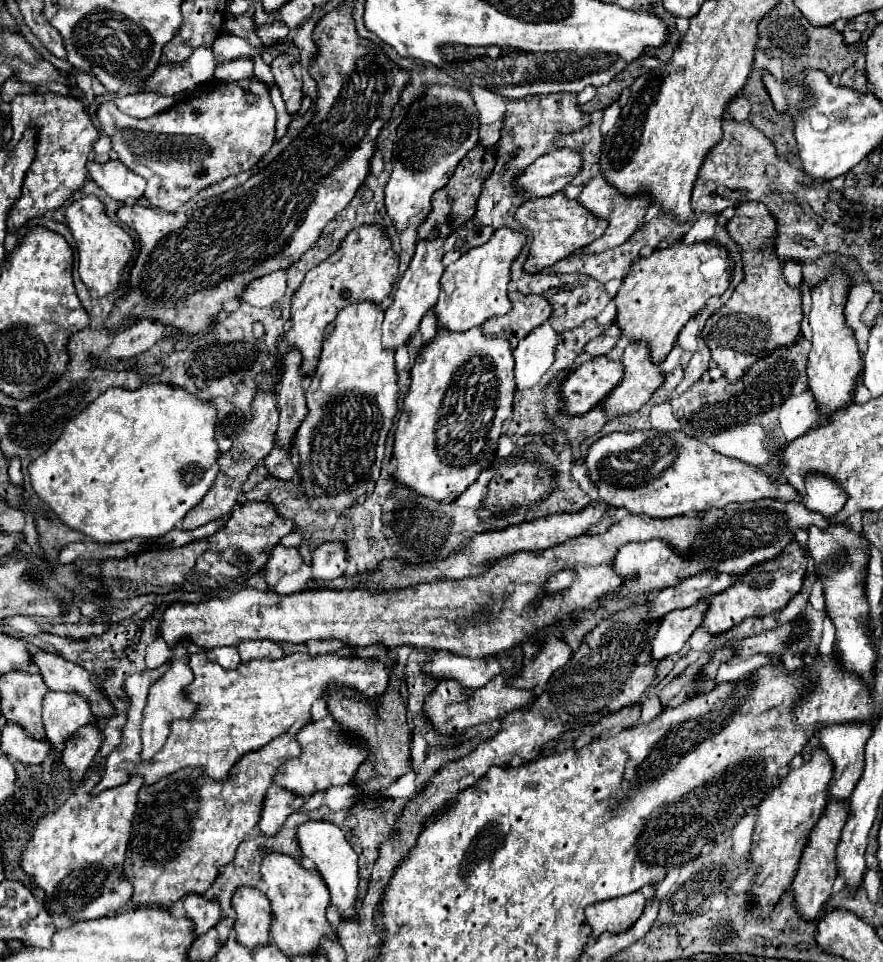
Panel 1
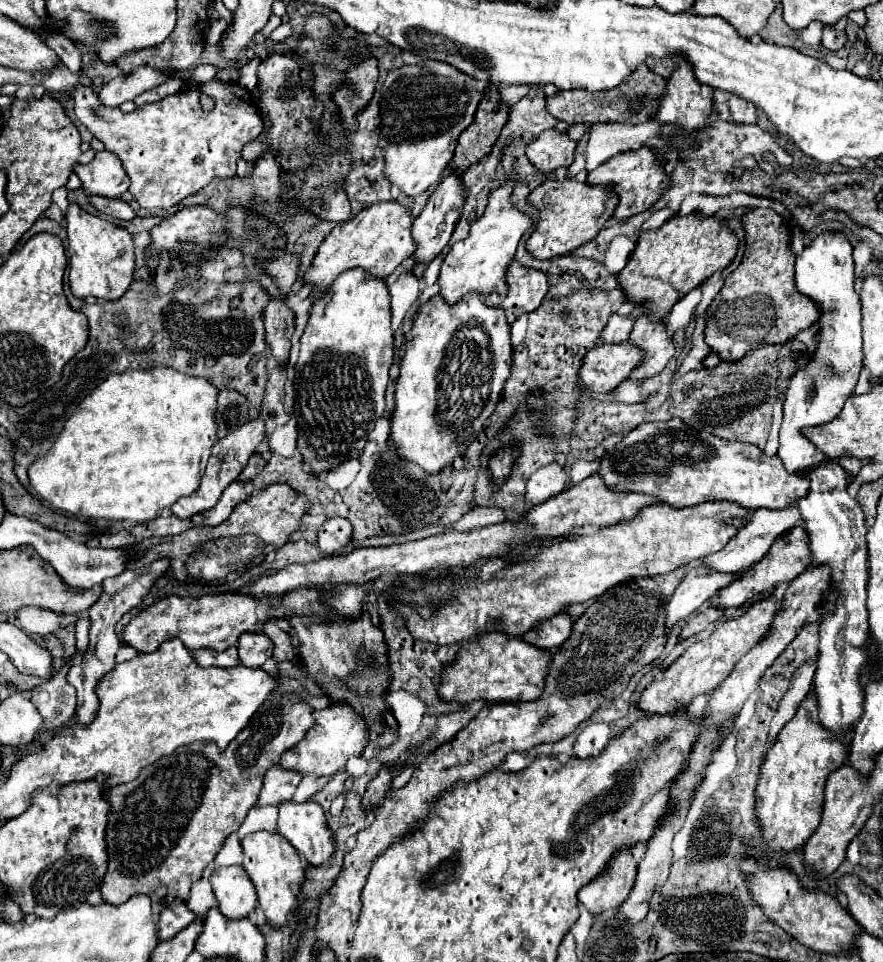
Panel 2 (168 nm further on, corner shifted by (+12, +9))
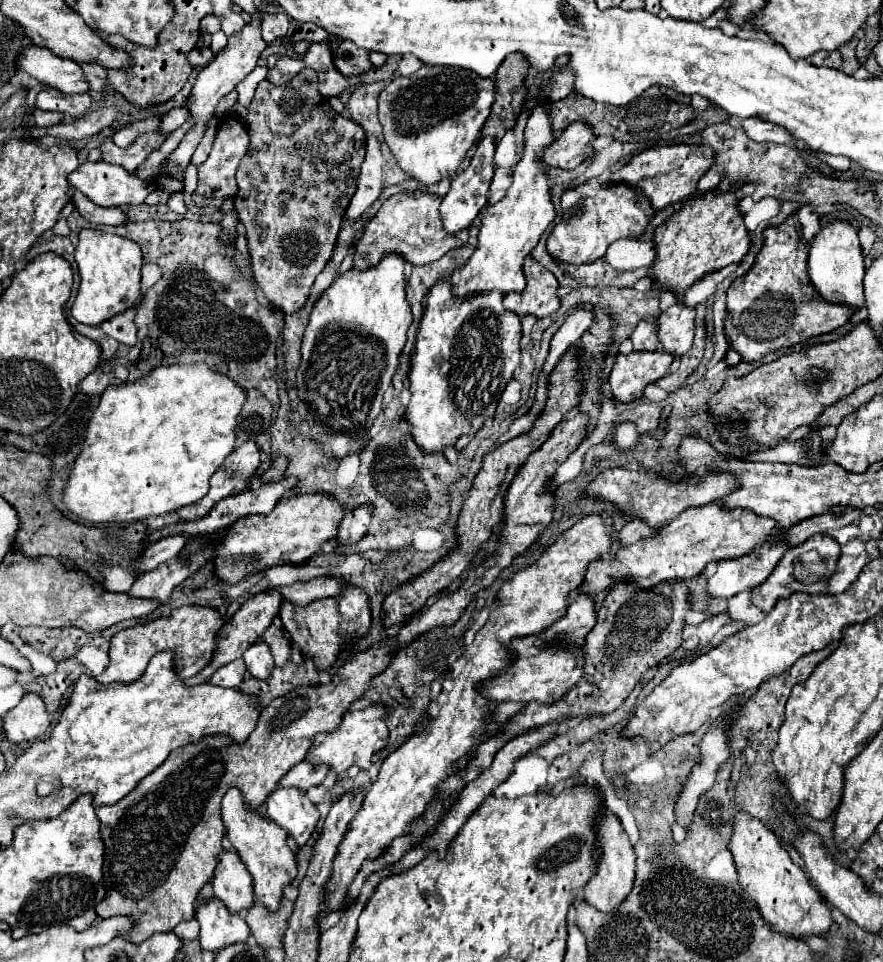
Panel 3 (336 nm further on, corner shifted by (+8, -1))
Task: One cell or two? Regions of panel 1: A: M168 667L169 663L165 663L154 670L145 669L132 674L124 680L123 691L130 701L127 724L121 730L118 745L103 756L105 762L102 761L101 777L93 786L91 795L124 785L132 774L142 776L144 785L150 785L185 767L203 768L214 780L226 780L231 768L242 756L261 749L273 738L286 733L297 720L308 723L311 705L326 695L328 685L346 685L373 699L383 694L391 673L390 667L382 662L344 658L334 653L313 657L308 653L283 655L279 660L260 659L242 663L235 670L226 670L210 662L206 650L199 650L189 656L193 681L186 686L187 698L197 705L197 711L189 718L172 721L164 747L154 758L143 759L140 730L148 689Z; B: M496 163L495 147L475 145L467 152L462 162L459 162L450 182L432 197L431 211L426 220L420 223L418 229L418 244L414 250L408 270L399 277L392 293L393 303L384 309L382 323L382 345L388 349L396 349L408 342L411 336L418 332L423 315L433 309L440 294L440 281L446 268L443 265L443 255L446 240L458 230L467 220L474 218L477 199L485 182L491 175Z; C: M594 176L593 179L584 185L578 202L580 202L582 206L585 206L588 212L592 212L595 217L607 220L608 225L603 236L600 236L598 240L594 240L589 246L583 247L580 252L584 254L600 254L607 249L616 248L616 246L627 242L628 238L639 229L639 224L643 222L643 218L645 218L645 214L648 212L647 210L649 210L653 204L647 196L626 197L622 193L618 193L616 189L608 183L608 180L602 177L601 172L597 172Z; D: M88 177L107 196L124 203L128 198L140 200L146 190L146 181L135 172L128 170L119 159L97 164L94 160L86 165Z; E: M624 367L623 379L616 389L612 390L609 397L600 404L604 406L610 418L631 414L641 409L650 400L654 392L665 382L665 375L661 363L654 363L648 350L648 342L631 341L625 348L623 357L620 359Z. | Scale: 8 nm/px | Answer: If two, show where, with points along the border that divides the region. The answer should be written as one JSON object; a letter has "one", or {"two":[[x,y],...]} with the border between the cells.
{"A":"one","B":{"two":[[456,230],[450,217],[433,227],[436,233],[430,238],[418,240]]},"C":"one","D":"one","E":"one"}

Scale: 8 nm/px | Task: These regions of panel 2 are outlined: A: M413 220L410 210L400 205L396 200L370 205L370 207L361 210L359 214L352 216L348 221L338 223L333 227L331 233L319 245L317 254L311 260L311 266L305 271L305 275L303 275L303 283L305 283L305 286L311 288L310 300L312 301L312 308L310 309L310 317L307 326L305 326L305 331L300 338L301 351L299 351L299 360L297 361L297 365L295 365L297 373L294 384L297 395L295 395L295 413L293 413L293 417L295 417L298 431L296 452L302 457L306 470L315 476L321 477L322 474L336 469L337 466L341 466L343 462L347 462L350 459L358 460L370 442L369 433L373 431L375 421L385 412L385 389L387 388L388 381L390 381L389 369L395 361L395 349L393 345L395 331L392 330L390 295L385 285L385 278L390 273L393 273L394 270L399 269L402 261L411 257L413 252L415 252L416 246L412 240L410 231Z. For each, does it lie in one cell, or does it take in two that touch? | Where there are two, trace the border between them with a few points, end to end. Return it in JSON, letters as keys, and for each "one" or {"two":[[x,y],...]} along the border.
{"A":{"two":[[384,280],[370,275],[360,267],[350,268],[330,285],[321,299],[312,304]]}}

